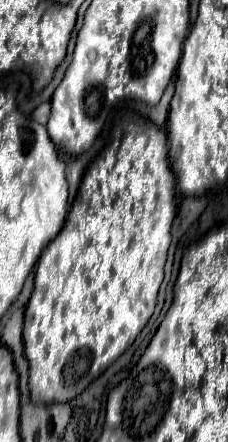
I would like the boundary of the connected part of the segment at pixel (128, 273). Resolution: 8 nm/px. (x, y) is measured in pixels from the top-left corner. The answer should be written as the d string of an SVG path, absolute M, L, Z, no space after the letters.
M124 111L114 121L105 150L85 172L65 228L61 228L57 240L45 248L37 262L35 288L25 310L23 326L29 392L37 404L69 402L99 378L145 328L163 282L163 266L171 244L171 222L175 218L175 176L167 158L167 136L155 124Z

